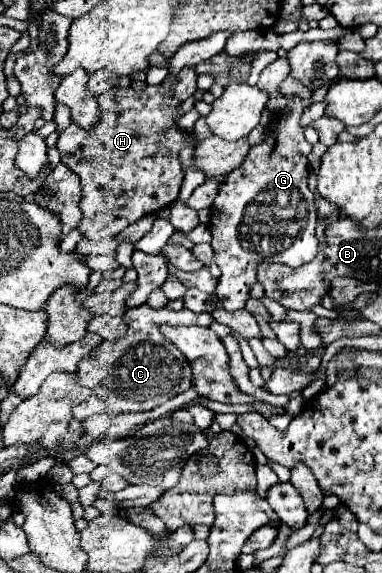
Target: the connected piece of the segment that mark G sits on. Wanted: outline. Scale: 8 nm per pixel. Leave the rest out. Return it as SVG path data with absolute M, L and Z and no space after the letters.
M278 57L261 71L257 85L269 95L267 107L273 113L273 123L267 127L263 143L255 145L243 165L231 171L227 181L219 185L219 195L213 203L209 223L213 235L211 247L215 251L215 263L223 273L217 283L217 297L227 311L245 307L255 283L255 265L259 261L279 261L297 267L311 261L317 253L317 209L313 193L307 187L307 155L311 143L307 143L303 127L299 127L301 113L311 105L311 99L287 99L279 93L279 83L289 73L290 65L285 57Z

